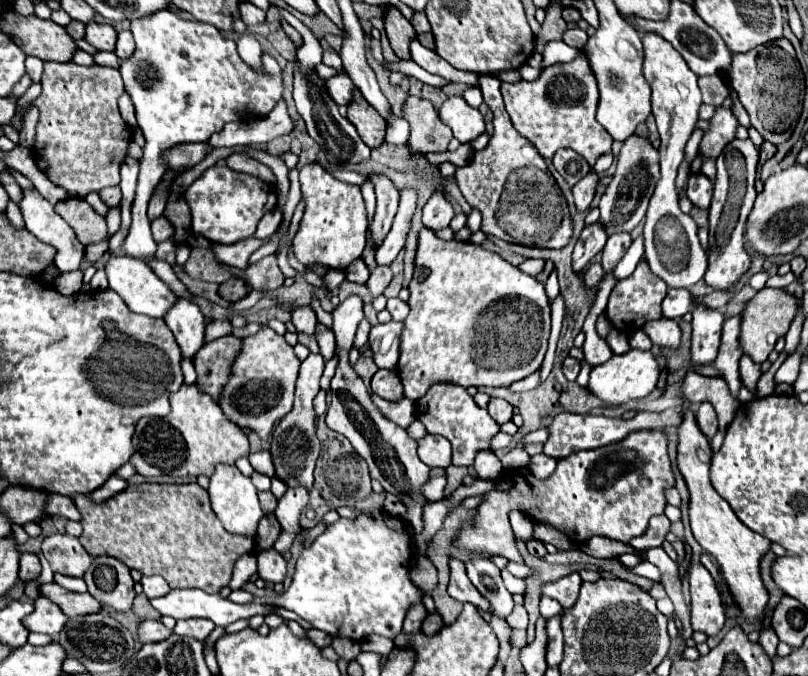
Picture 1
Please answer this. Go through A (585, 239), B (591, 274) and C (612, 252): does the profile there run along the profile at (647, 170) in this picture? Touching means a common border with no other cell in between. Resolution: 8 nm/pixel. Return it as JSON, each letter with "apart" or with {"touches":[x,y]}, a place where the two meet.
{"A":{"touches":[603,227]},"B":"apart","C":{"touches":[618,232]}}

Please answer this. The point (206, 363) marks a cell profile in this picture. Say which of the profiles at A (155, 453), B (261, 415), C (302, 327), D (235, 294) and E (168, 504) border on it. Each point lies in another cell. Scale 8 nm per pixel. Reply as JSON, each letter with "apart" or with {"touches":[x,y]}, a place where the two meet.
{"A":{"touches":[205,391]},"B":{"touches":[230,369]},"C":"apart","D":"apart","E":"apart"}

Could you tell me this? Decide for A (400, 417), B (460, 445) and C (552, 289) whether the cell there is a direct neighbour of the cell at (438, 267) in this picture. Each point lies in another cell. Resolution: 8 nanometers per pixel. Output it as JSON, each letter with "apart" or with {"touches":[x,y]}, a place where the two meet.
{"A":{"touches":[409,399]},"B":{"touches":[441,381]},"C":{"touches":[546,293]}}

